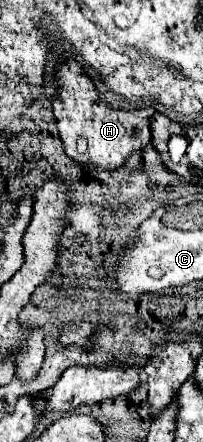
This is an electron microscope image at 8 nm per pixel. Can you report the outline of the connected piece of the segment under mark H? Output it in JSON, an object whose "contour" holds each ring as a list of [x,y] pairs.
{"contour":[[[65,59],[57,71],[59,91],[53,97],[53,111],[57,117],[59,137],[67,157],[77,161],[87,169],[105,169],[113,171],[125,165],[127,157],[135,151],[143,151],[151,143],[149,121],[155,113],[149,109],[111,109],[101,99],[93,81],[83,73],[83,67],[75,59]]]}

